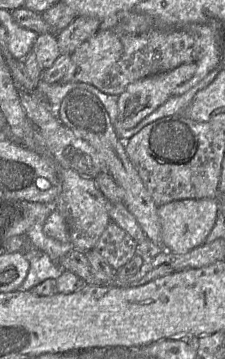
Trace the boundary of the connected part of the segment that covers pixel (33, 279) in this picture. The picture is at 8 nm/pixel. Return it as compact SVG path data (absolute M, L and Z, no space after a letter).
M38 248L32 249L25 254L29 261L29 271L22 283L21 290L31 290L46 279L57 280L65 269L51 261L49 256Z

